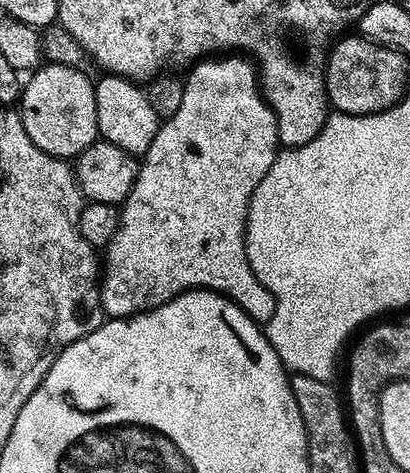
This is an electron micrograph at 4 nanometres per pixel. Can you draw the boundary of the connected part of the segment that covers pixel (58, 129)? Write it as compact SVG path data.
M49 63L37 67L20 90L20 113L28 140L53 158L77 159L100 135L96 124L94 82L77 66Z

